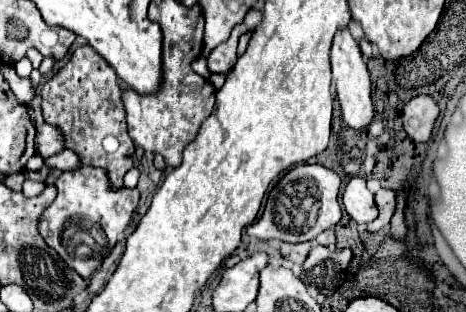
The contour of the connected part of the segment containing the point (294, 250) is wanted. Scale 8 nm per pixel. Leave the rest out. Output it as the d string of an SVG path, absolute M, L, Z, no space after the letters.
M282 243L280 253L284 255L286 261L302 265L302 263L306 261L306 255L310 253L310 247L312 247L312 243L296 243L296 245L292 245L292 243Z

